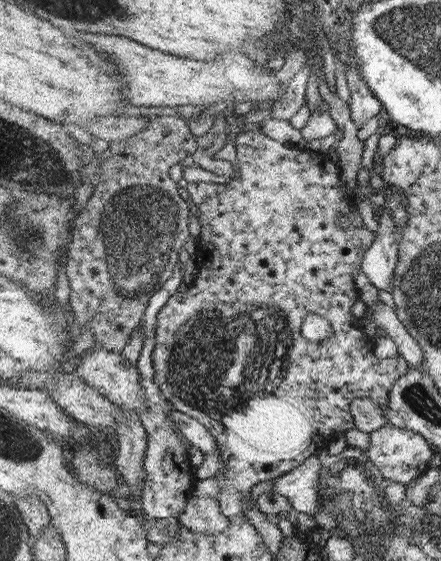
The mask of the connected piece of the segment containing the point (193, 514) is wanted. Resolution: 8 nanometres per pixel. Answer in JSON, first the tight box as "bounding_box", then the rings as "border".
{"bounding_box":[179,496,229,534],"border":[[[193,496],[186,512],[179,517],[183,526],[193,532],[215,534],[229,525],[220,500],[211,496]]]}

